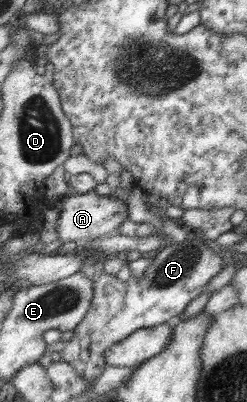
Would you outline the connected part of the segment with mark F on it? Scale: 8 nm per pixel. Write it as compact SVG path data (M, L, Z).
M190 232L180 243L170 242L169 246L156 252L152 263L146 267L146 272L140 277L130 276L124 282L116 279L114 275L100 272L98 260L90 260L90 257L88 260L84 259L84 262L80 263L78 272L82 272L86 278L92 278L92 300L85 317L73 328L73 336L68 341L64 341L64 347L59 352L61 361L74 368L82 380L93 381L106 366L106 350L112 344L124 340L135 330L173 322L176 316L186 308L188 302L203 292L208 280L212 279L220 269L222 269L222 259L218 255L218 249L212 248L211 242L204 240L199 232Z

